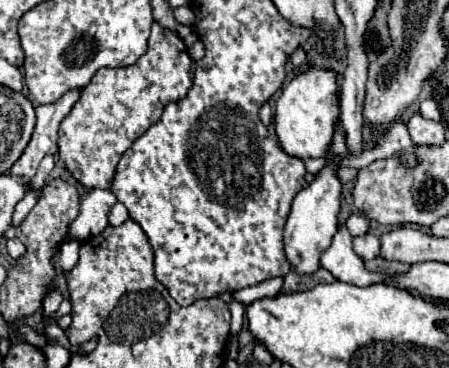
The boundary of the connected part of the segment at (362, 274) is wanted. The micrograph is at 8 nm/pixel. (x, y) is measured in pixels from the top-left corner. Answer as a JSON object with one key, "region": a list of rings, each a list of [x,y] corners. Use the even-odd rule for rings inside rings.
{"region":[[[340,226],[330,248],[320,258],[320,268],[328,270],[336,280],[348,282],[354,286],[372,286],[372,284],[390,284],[392,274],[376,274],[364,266],[364,260],[354,254],[350,232]]]}

